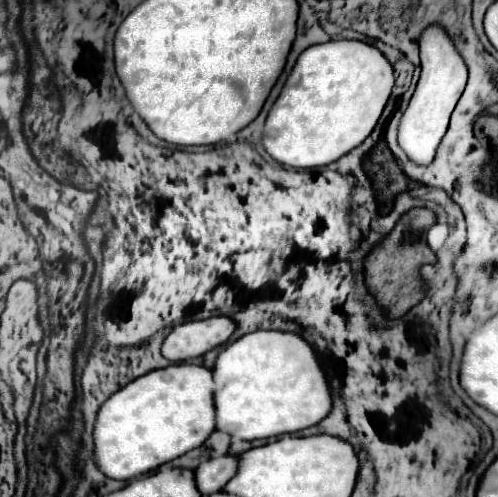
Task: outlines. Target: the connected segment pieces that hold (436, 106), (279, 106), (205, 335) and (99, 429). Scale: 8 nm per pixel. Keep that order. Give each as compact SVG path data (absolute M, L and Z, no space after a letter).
M441 24L427 26L419 36L419 54L421 54L421 78L417 90L401 118L399 124L399 144L417 164L429 164L435 156L435 150L441 138L447 132L449 118L465 90L467 84L467 64L457 52L453 40Z
M331 40L311 46L299 56L279 100L267 118L263 130L263 146L271 158L285 166L327 166L357 148L373 132L387 106L387 100L391 98L393 84L395 74L391 62L371 44L365 44L361 40Z
M213 316L207 320L179 324L165 338L163 356L173 362L187 362L199 358L213 348L225 344L235 330L237 322L229 316Z
M171 364L129 382L99 410L93 432L97 466L109 478L129 480L199 448L215 432L213 398L211 368L201 364Z

